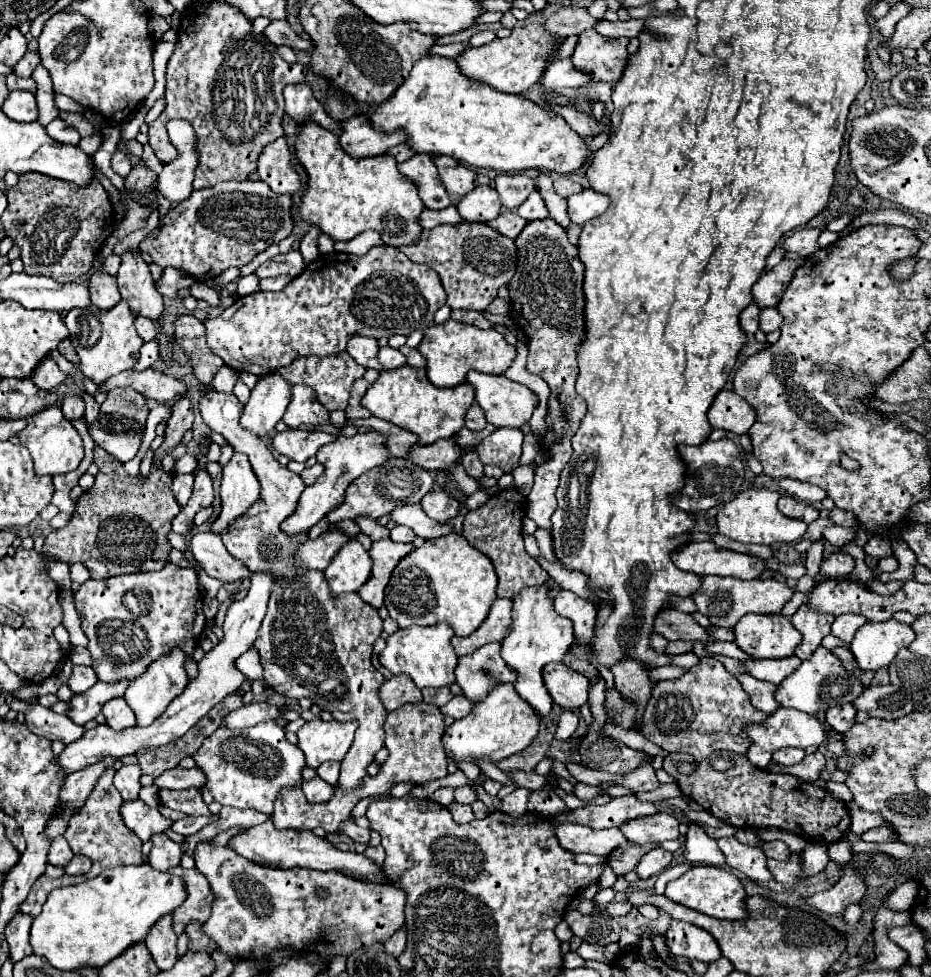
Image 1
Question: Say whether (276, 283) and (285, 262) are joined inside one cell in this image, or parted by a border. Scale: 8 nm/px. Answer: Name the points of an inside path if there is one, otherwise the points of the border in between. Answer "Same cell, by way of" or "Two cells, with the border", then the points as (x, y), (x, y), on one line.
Two cells, with the border (261, 278), (274, 278), (282, 275), (292, 276), (295, 278)

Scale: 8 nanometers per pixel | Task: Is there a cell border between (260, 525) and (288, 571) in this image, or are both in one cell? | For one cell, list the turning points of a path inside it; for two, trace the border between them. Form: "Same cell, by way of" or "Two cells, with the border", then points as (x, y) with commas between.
Same cell, by way of (273, 547)

